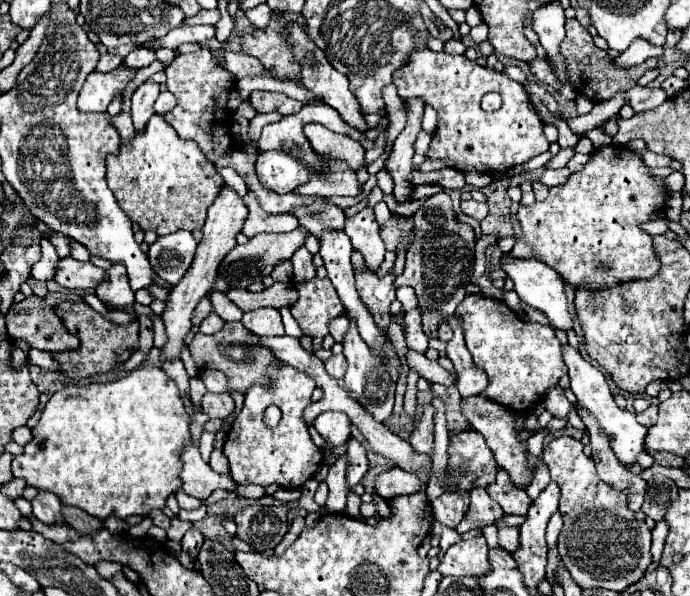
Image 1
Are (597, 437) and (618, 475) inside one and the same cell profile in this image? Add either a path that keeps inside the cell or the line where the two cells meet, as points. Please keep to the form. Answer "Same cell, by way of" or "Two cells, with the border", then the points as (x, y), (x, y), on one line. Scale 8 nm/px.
Same cell, by way of (609, 456)

